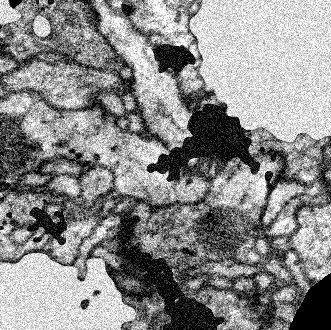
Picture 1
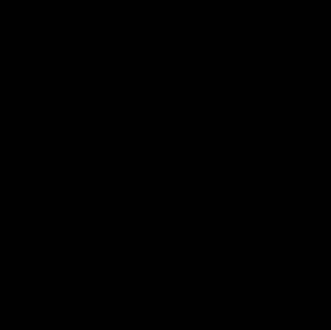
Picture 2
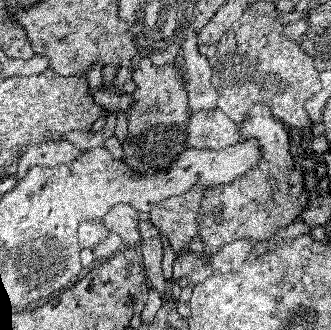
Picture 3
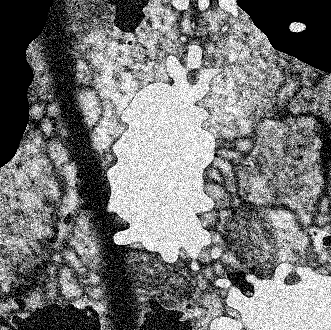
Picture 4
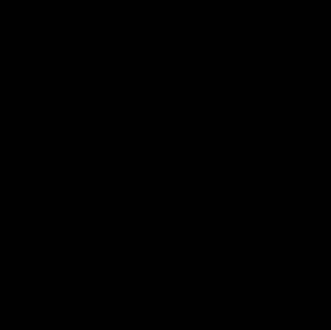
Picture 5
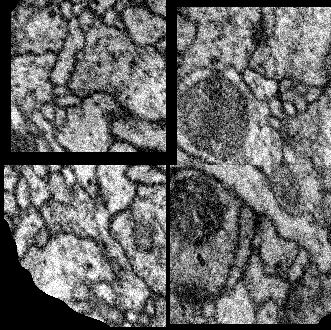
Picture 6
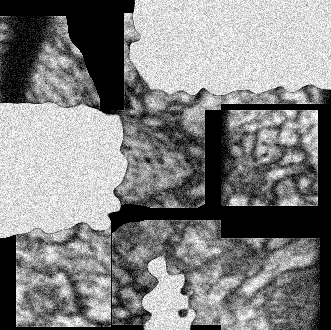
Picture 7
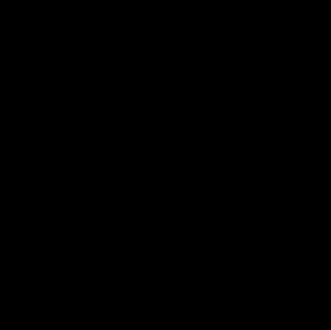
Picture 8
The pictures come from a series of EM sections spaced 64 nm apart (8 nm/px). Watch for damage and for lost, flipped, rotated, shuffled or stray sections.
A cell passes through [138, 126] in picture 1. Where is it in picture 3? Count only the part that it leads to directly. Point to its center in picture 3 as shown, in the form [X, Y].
[122, 124]

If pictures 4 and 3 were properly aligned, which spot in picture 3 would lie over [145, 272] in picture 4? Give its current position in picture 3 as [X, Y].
[230, 86]

